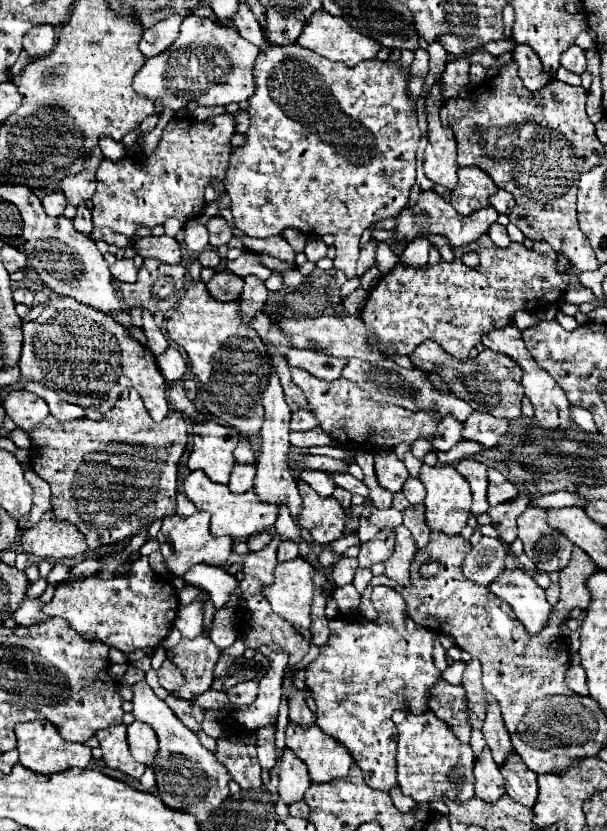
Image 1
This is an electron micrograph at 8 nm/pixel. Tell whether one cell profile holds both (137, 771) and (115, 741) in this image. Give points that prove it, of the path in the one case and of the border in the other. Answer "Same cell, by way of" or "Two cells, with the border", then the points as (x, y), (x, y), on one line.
Same cell, by way of (134, 773)

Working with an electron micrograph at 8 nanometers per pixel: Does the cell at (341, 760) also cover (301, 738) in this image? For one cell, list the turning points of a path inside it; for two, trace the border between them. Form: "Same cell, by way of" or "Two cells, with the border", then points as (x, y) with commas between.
Same cell, by way of (313, 754)

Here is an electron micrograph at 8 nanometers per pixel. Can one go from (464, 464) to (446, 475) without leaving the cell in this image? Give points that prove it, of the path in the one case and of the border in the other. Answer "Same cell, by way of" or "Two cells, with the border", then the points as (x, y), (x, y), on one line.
Two cells, with the border (454, 465), (455, 469), (463, 475), (470, 485), (472, 493), (470, 510), (472, 514)

